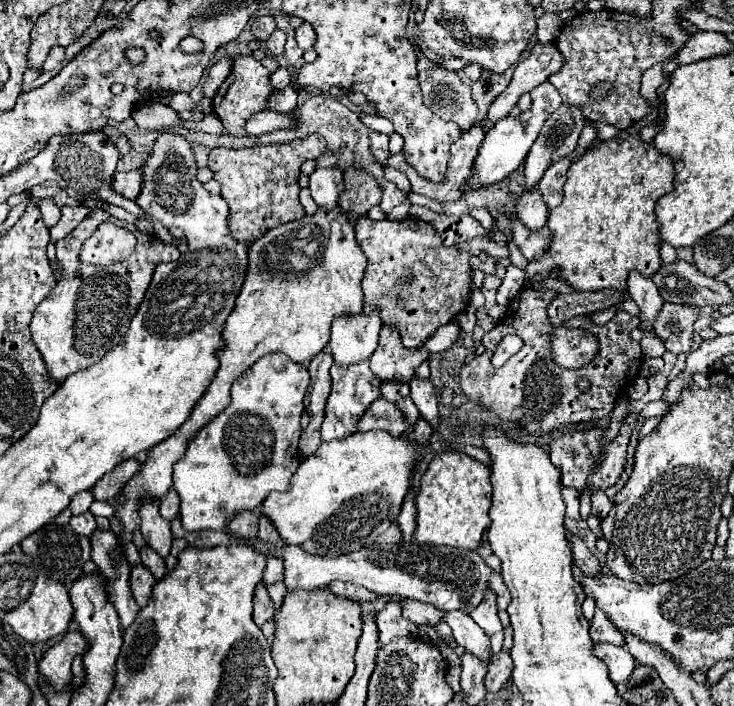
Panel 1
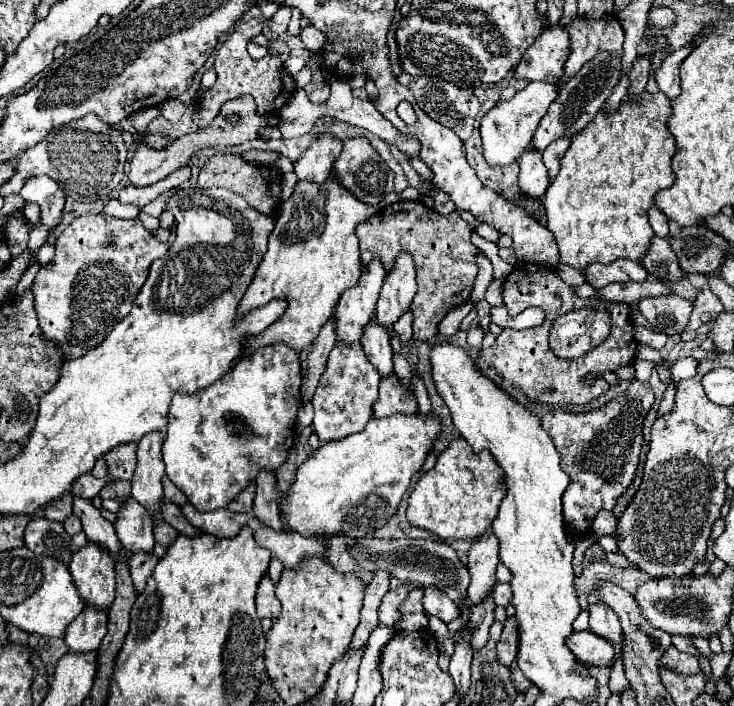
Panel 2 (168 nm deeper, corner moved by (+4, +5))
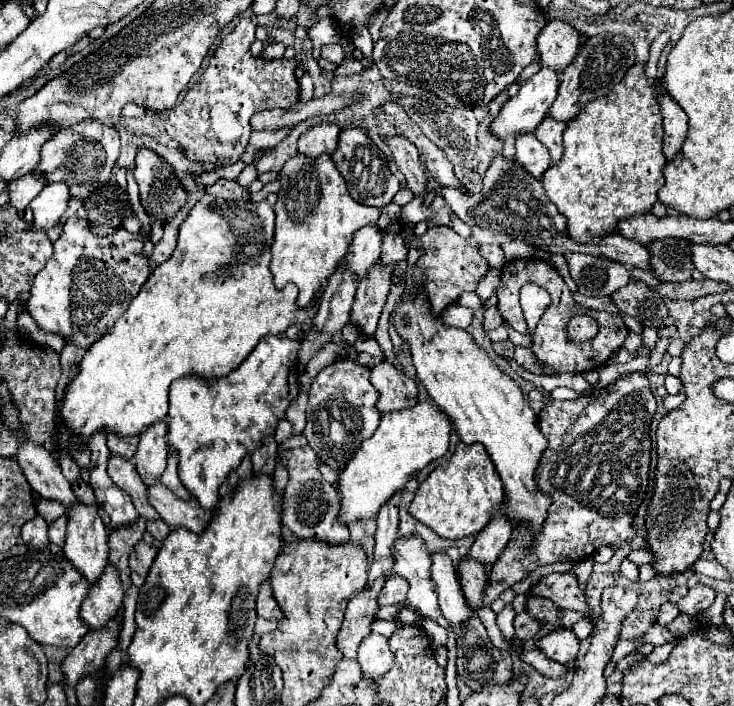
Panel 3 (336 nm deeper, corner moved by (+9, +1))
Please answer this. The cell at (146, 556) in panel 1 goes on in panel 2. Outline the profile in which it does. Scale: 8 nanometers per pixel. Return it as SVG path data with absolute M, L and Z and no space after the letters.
M129 498L125 504L121 504L121 508L117 512L115 530L129 554L153 552L153 548L155 548L153 522L151 522L147 510L141 504L137 504L133 498Z

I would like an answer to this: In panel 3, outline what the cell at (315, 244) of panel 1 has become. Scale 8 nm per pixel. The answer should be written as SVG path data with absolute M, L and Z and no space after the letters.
M296 152L280 168L278 180L280 190L278 202L274 206L276 234L272 244L270 270L276 288L284 288L288 282L296 284L300 288L298 304L308 306L344 260L354 232L362 226L376 224L380 210L362 206L350 198L346 182L338 174L330 154L306 158L306 154Z

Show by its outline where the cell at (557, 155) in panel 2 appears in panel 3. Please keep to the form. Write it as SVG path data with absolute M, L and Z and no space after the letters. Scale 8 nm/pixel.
M544 118L542 124L534 130L536 138L550 150L552 162L558 162L562 158L562 132L566 128L566 122L558 122L554 118Z

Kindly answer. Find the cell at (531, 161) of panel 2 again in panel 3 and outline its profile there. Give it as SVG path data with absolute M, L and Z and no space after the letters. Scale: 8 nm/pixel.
M522 134L516 138L516 160L534 176L542 178L546 168L550 166L550 154L546 146L534 138L534 134Z

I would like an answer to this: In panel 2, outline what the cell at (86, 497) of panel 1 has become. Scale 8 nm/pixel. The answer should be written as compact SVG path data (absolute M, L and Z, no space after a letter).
M83 474L83 476L79 476L79 478L73 482L71 492L73 492L75 496L79 496L79 498L93 500L103 486L105 486L105 480L97 480L97 478L91 476L91 474Z

